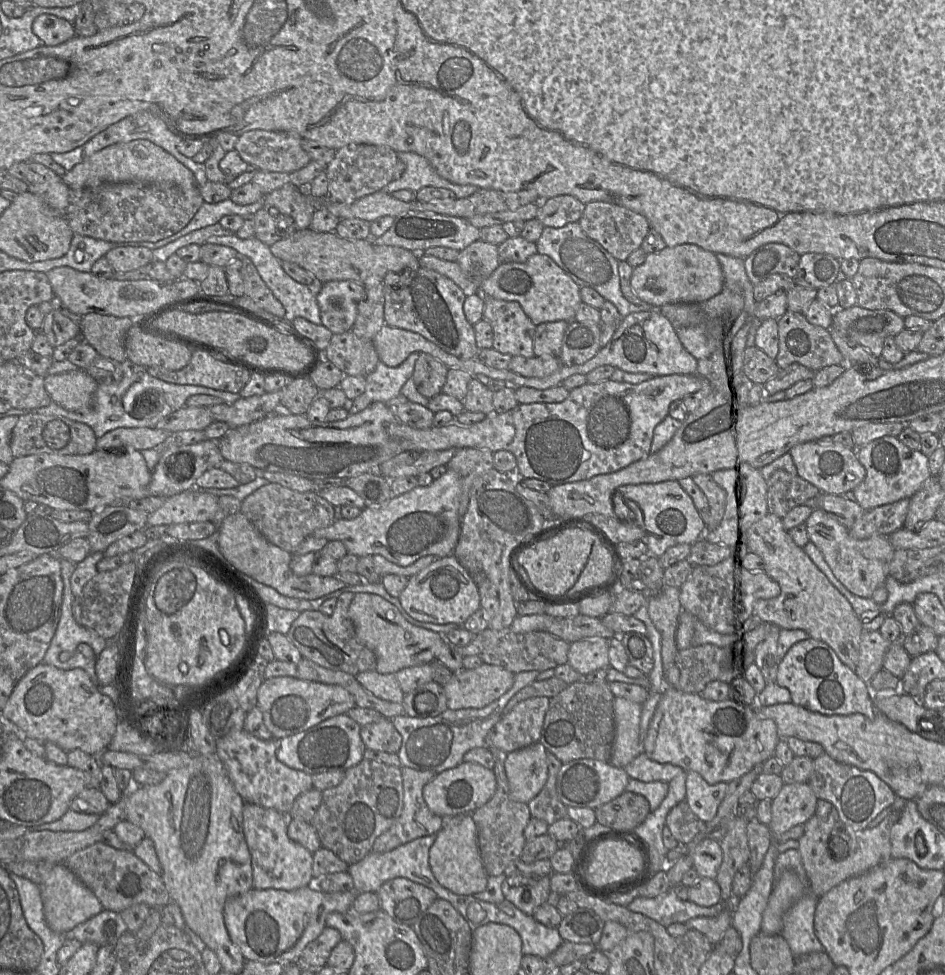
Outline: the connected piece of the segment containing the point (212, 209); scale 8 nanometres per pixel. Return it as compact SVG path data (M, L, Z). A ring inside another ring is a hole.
M229 198L218 203L210 204L204 202L187 226L179 232L156 242L120 242L117 243L117 247L136 246L150 250L158 249L192 231L217 224L226 215L239 215L243 218L251 218L262 207L262 201L250 205L237 205Z

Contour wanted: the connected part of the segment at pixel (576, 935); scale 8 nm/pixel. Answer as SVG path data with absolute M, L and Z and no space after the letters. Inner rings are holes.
M577 908L563 917L557 927L564 941L598 946L605 922L592 910Z

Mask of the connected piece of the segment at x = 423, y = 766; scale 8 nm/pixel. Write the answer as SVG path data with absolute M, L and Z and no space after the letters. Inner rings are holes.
M525 671L515 674L512 687L500 698L483 708L447 709L435 717L415 718L407 715L394 717L391 721L402 737L397 755L402 766L418 771L439 774L464 762L464 755L473 748L485 747L485 738L503 716L507 703L524 687L536 681L540 672Z

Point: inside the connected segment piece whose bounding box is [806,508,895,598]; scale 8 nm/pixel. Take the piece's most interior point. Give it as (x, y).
(861, 566)

